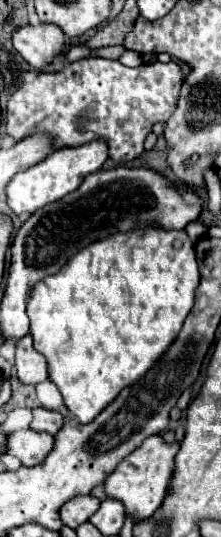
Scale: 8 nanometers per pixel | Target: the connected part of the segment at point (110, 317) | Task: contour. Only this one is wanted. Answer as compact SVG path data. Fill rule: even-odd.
M141 226L129 232L117 232L81 248L53 276L33 286L27 314L35 350L47 358L49 378L59 388L65 406L81 424L91 422L129 382L137 382L153 362L169 348L169 342L181 330L181 320L193 306L193 294L199 282L199 266L193 242L185 230L163 230L159 226Z

